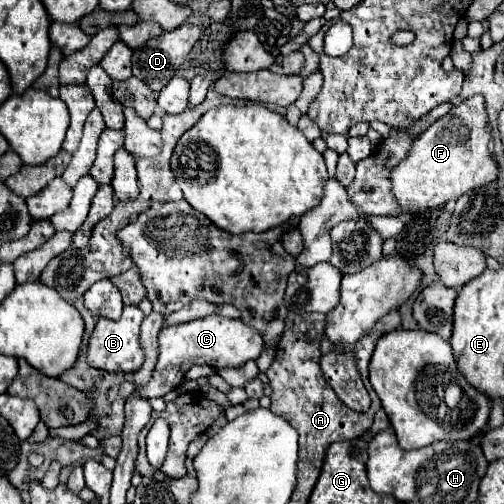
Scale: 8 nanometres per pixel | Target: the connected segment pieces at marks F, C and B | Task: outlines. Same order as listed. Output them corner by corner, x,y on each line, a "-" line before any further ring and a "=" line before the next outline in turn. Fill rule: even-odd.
474,95
454,107
448,115
430,125
412,145
410,155
394,167
390,179
394,195
404,211
420,211
428,207
444,205
458,199
470,189
492,183
498,175
498,163
492,155
492,133
486,129
486,101
484,95
=
208,315
202,319
194,319
190,323
164,327
158,335
158,361
152,371
148,383
138,387
138,397
164,397
168,391
176,389
188,367
192,365
210,365
210,367
242,367
250,359
258,359
264,343
262,335
254,331
242,319
230,319
222,315
=
124,307
124,313
118,321
108,321
106,317
100,317
96,323
96,329
90,337
88,345
88,363
96,369
104,371
120,371
120,373
134,373
144,363
144,351
140,345
140,325
142,325
144,313
140,307

